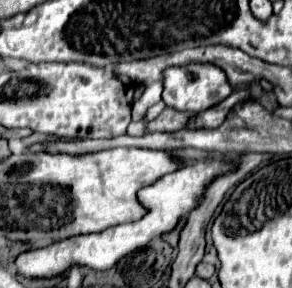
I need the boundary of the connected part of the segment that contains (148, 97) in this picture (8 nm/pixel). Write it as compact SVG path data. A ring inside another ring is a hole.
M148 83L142 97L138 101L134 101L134 107L132 107L132 119L134 121L142 121L142 115L146 113L146 109L154 103L160 101L160 95L162 95L162 83Z

